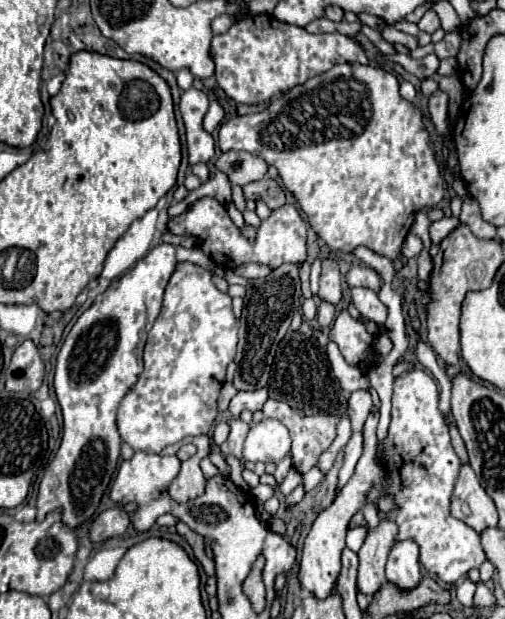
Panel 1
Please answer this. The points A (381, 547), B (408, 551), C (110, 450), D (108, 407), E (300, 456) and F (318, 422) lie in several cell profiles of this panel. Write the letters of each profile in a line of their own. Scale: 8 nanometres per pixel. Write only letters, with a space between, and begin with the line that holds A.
A
B
C D
E F

